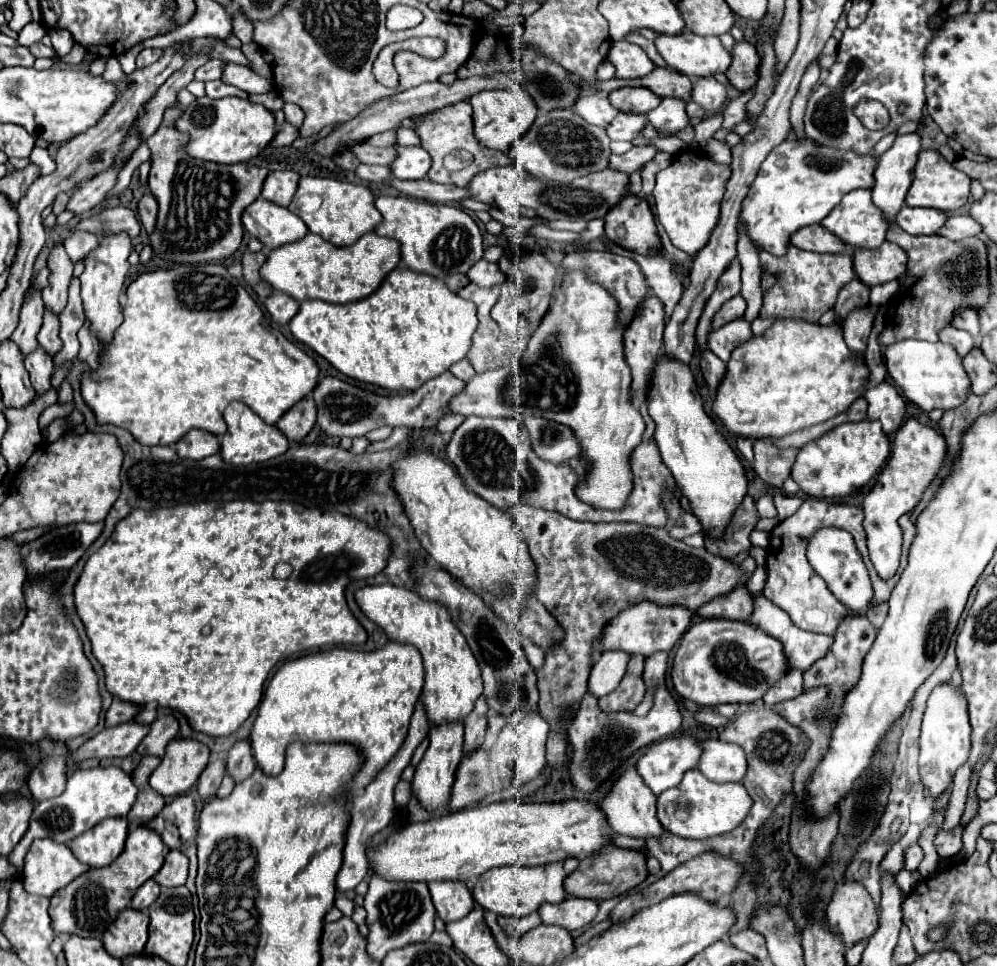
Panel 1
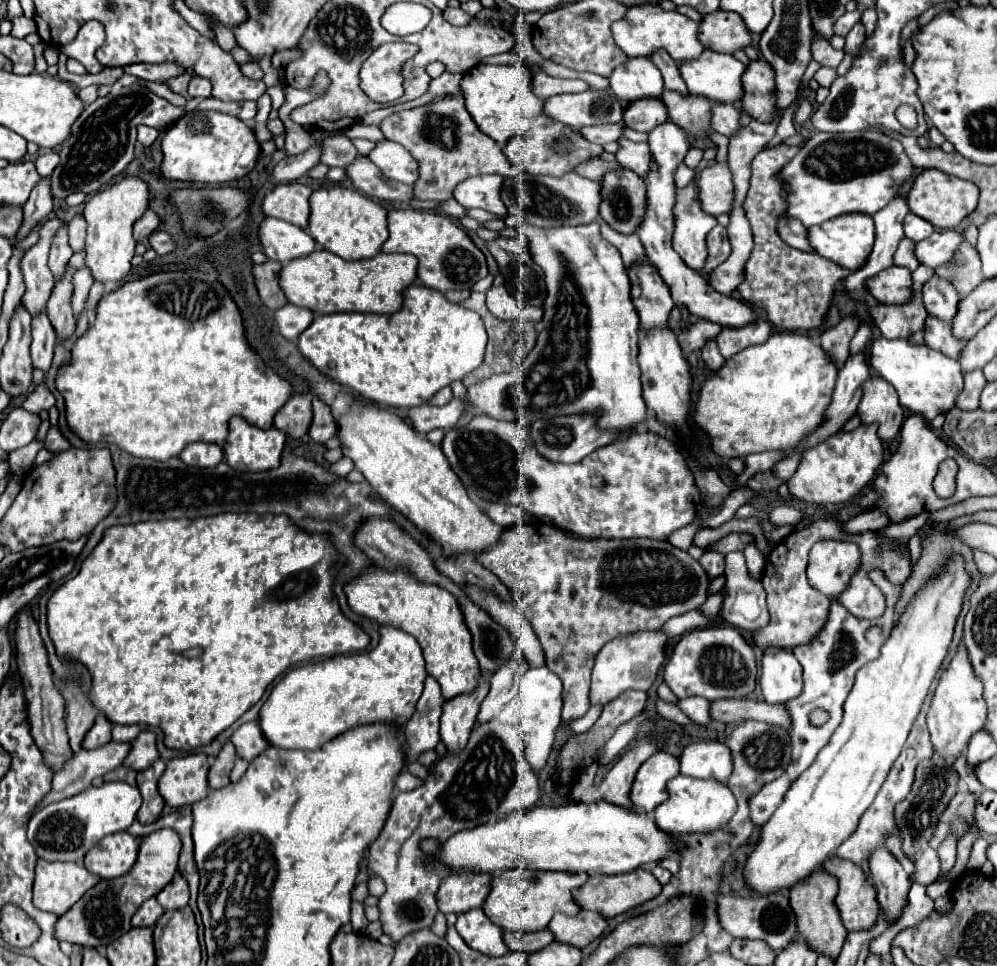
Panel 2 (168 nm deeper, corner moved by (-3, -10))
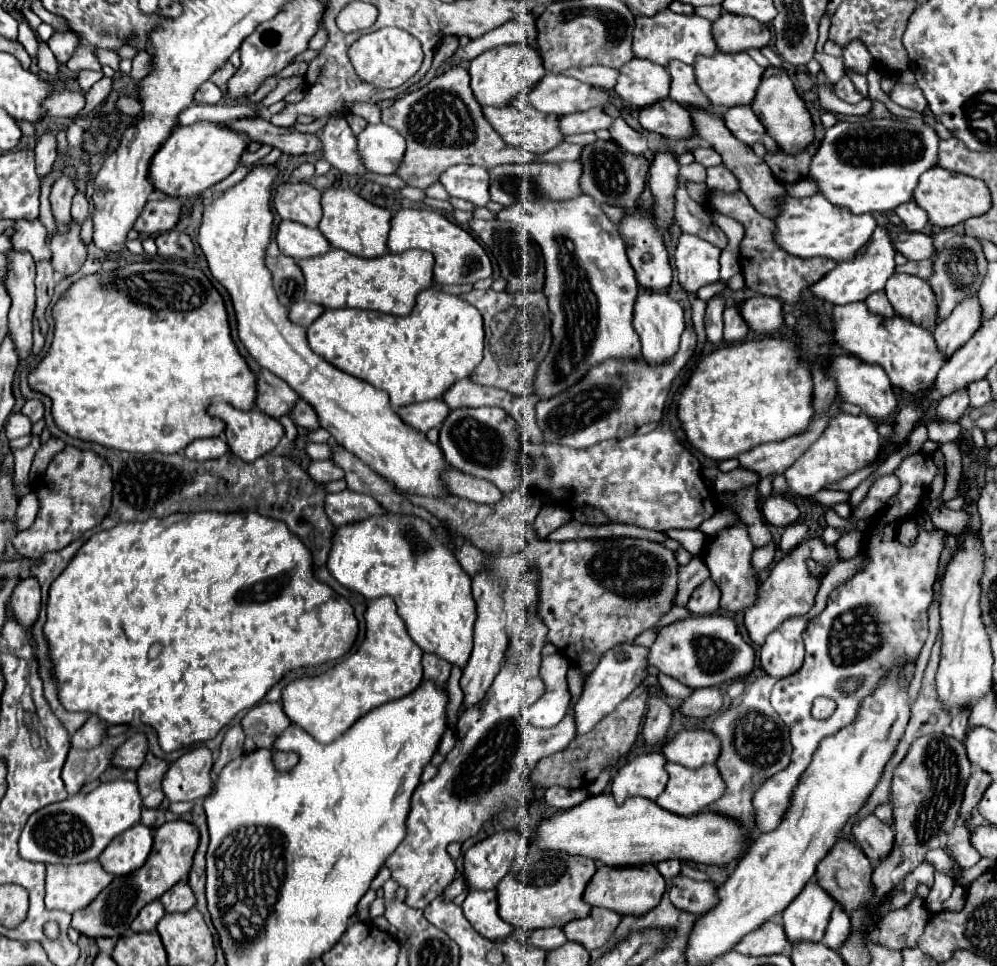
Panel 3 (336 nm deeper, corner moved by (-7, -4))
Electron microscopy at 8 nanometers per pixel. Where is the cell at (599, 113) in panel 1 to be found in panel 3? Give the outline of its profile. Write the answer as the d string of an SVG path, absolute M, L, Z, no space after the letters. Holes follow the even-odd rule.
M547 73L531 91L527 91L527 99L535 109L553 115L601 107L603 103L613 101L607 91L559 73Z

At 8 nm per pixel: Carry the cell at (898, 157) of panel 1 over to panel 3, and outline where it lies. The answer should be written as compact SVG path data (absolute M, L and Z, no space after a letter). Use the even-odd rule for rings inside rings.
M877 227L869 239L869 243L865 247L861 247L853 259L847 261L839 261L835 265L835 269L831 269L821 281L817 281L815 285L809 287L809 291L823 301L829 301L833 305L849 305L855 301L863 301L867 299L871 293L881 291L887 283L887 279L895 273L895 249L887 237L887 229L885 227Z

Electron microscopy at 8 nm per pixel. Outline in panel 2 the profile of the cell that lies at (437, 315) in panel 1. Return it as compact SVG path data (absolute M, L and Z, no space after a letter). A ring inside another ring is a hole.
M421 283L403 291L403 305L391 315L319 315L299 335L301 355L323 375L389 407L425 405L439 389L477 369L483 363L485 345L485 325L475 311L447 301L441 291Z

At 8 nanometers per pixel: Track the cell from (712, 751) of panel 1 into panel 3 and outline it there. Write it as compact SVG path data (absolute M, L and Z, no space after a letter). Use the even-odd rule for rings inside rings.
M683 729L661 745L661 755L667 761L697 769L699 765L715 763L715 757L719 757L719 739L713 731Z

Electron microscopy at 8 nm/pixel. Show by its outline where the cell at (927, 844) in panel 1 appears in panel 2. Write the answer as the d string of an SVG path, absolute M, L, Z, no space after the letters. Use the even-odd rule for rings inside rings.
M959 791L947 805L947 811L937 821L937 827L933 831L933 837L929 841L931 847L937 847L947 831L955 831L959 837L967 831L969 823L973 823L973 811L975 811L975 795Z

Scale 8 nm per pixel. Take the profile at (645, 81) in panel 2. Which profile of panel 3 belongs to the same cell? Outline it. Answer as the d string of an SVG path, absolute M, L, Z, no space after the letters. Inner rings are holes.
M635 57L619 71L621 75L615 85L615 93L629 105L641 109L667 99L671 77L665 69L659 69L659 65L651 65L651 61Z

